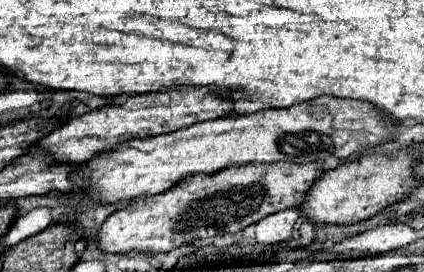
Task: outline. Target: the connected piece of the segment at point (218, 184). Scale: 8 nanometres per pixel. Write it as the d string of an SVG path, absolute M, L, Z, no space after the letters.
M248 163L220 169L220 173L188 175L168 191L162 191L152 197L134 199L124 209L114 211L98 229L98 249L104 253L168 253L180 245L188 245L198 239L208 239L222 233L236 233L272 213L300 205L304 193L314 183L314 177L318 177L322 171L324 169L320 167L320 163Z

